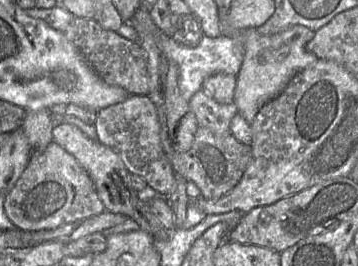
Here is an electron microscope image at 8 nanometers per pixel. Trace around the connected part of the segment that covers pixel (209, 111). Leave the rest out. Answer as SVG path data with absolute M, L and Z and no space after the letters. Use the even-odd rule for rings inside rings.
M201 89L192 96L188 105L198 127L205 127L216 134L231 134L230 122L238 113L234 103L220 104Z

